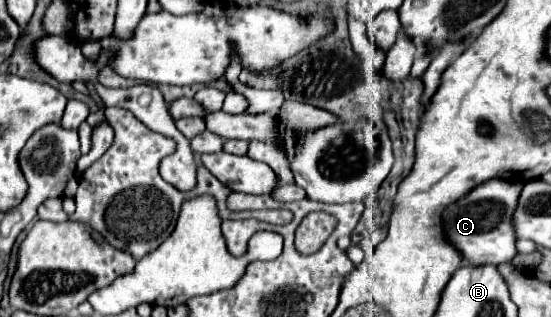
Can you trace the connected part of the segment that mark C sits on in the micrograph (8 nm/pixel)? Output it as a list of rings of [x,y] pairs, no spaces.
[[[492,179],[484,185],[476,185],[476,189],[470,189],[464,199],[452,203],[442,213],[440,225],[444,237],[458,253],[462,253],[462,259],[466,259],[470,265],[498,265],[516,257],[512,211],[516,209],[520,189],[522,183],[514,183],[508,179]]]

